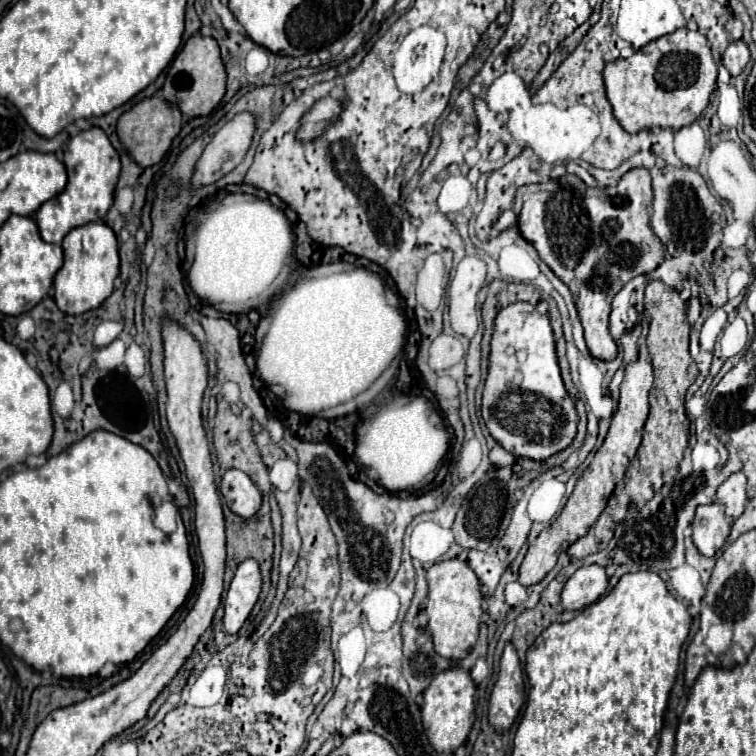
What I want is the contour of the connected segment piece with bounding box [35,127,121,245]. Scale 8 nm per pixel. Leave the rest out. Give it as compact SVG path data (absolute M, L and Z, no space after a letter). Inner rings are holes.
M91 127L71 137L67 143L63 161L65 161L67 175L69 175L65 191L59 197L43 203L35 213L41 239L49 243L57 243L57 245L61 245L65 235L73 231L75 227L99 221L107 215L109 207L113 205L113 191L115 191L117 177L121 171L119 155L109 143L107 135L99 127Z

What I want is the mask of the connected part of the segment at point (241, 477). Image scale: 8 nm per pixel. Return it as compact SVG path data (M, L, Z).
M239 469L225 471L219 491L223 493L229 509L243 519L251 519L261 507L261 491L257 485Z

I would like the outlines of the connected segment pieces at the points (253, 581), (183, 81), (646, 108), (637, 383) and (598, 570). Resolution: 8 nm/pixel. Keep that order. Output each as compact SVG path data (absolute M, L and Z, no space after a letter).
M255 559L243 561L233 575L233 581L229 585L227 599L225 599L223 625L227 633L235 635L243 627L243 623L251 615L259 599L261 585L263 585L263 577L259 571L259 563Z
M195 33L177 53L167 71L167 79L163 85L165 99L175 103L187 117L205 117L221 103L225 91L227 91L227 71L221 61L217 41L213 37L203 37L201 33Z
M683 27L673 35L655 39L629 59L607 63L603 79L613 115L627 133L635 135L651 127L669 127L677 131L695 123L709 105L715 91L717 63L711 55L707 37Z
M637 359L635 363L629 363L625 367L625 379L621 383L621 399L619 399L619 407L613 415L611 429L609 429L603 445L597 449L591 465L581 473L581 477L575 485L569 501L565 503L561 515L547 529L543 529L535 541L529 543L527 555L525 555L521 569L519 569L519 583L523 587L537 585L555 567L557 557L563 551L567 551L567 547L571 543L585 537L587 531L597 523L599 515L603 513L603 509L607 505L609 495L613 493L615 485L625 477L625 471L627 471L631 459L635 457L635 453L641 445L645 419L649 417L649 389L651 389L651 385L653 385L651 363Z
M585 565L575 571L575 575L565 583L561 593L561 605L567 611L583 609L595 603L609 585L609 577L605 567L601 565Z

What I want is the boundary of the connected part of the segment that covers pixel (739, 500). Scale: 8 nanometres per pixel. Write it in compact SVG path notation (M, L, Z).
M739 471L733 473L725 483L717 489L715 501L725 505L725 515L731 519L737 519L743 515L745 505L747 505L747 477Z

